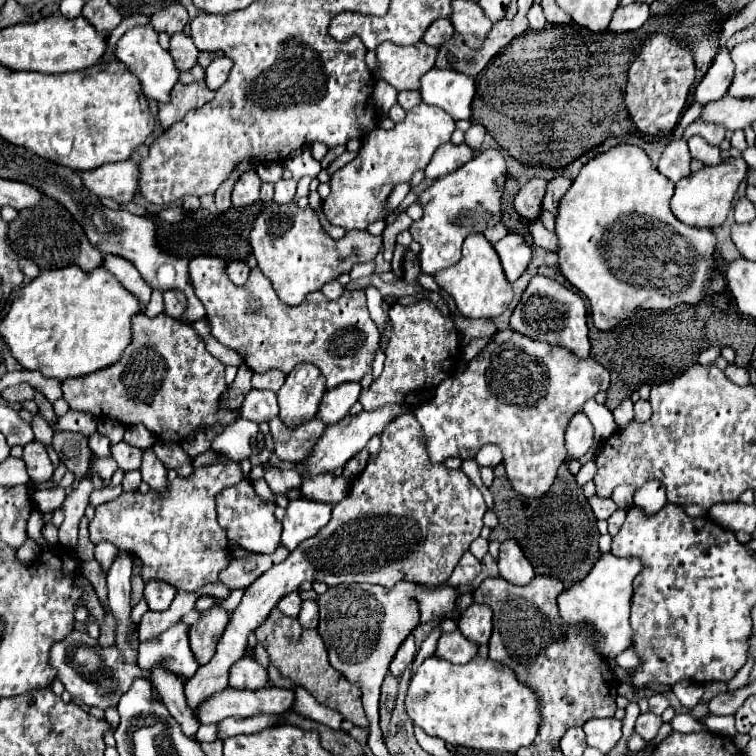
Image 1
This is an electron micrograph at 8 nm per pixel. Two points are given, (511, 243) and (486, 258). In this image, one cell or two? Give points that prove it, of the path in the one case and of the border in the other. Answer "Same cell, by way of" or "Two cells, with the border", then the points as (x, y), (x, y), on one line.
Two cells, with the border (493, 244), (493, 247), (495, 248), (497, 255), (499, 256), (501, 267), (503, 267), (505, 277), (507, 278), (507, 281), (512, 284)

